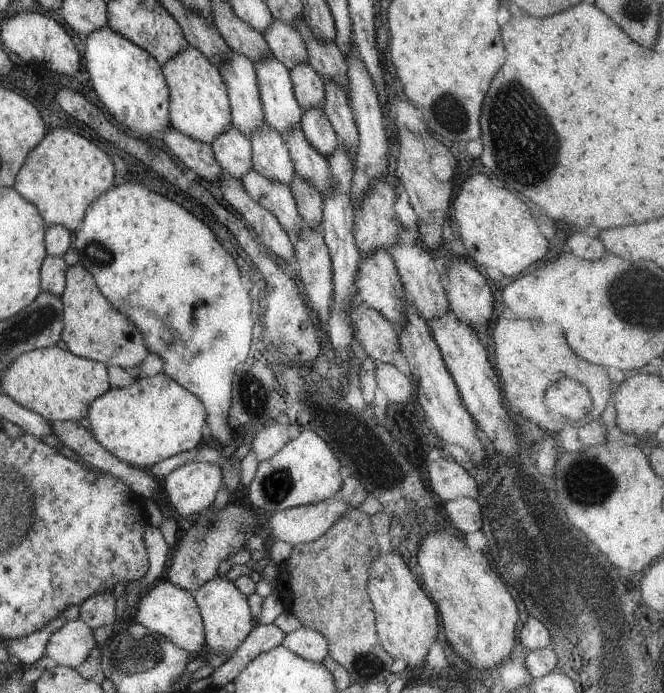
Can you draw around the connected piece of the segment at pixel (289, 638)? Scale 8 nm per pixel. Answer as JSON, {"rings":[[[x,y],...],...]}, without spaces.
{"rings":[[[300,627],[286,634],[282,646],[296,656],[315,663],[322,663],[329,656],[326,637],[310,627]]]}

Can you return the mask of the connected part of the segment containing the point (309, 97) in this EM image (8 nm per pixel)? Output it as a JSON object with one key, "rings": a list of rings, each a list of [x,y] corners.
{"rings":[[[310,64],[296,65],[290,72],[293,92],[303,110],[323,108],[324,81]]]}

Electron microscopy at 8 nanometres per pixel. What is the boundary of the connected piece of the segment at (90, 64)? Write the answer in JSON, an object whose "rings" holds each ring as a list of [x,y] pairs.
{"rings":[[[108,25],[87,36],[84,50],[92,88],[120,126],[141,138],[154,138],[171,126],[168,84],[160,64],[149,52],[126,40]]]}

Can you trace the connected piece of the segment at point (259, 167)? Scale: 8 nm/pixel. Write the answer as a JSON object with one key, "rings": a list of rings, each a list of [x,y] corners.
{"rings":[[[265,122],[250,136],[253,169],[270,180],[290,186],[295,166],[283,136]]]}

